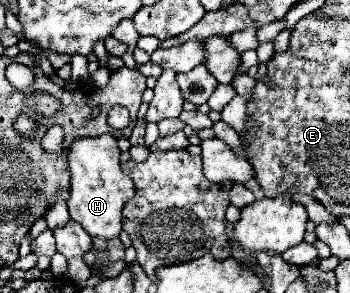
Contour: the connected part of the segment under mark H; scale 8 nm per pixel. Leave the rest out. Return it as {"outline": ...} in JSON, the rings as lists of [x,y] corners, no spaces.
{"outline":[[[103,134],[97,138],[79,138],[71,144],[67,152],[71,170],[71,198],[67,200],[69,214],[91,236],[105,240],[119,236],[123,222],[123,206],[135,196],[133,180],[123,174],[119,156],[121,150],[117,148],[117,138],[111,134]]]}

